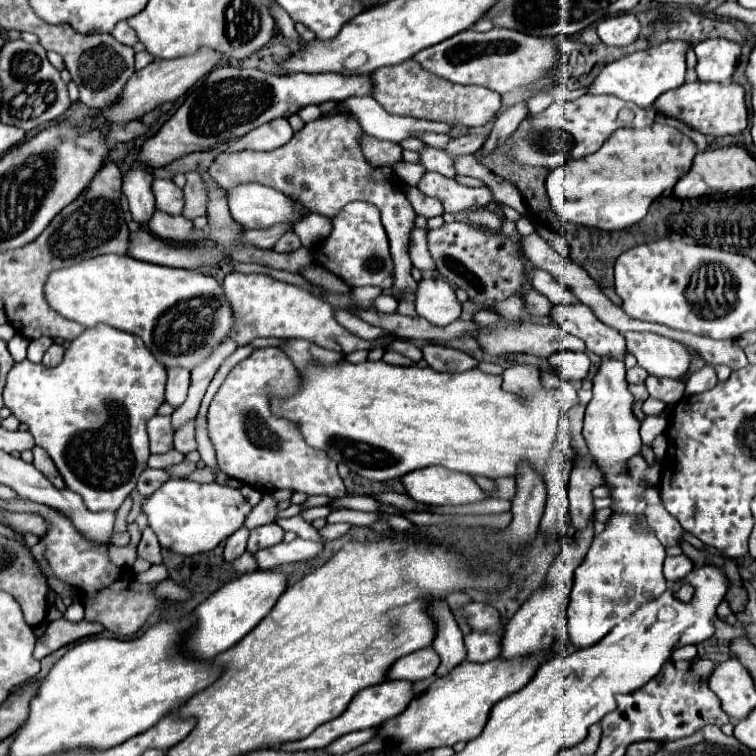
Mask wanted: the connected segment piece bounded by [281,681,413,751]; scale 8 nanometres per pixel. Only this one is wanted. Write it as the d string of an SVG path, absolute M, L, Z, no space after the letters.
M383 681L383 683L379 683L379 685L365 687L363 691L359 691L359 693L351 699L351 703L347 705L347 709L345 709L339 717L335 717L335 719L331 719L331 721L319 725L309 737L305 737L305 741L295 741L295 743L289 743L289 745L281 745L281 749L283 749L283 751L323 749L323 747L331 745L331 743L333 743L337 737L341 737L341 735L347 735L347 733L353 733L353 731L361 731L361 729L379 727L383 721L387 721L387 719L399 715L399 713L409 705L409 701L413 699L413 689L411 689L411 687L413 687L413 685L411 685L411 683L405 683L405 681Z

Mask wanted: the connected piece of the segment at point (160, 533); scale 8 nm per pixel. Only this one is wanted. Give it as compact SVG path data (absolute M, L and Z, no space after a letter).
M169 479L151 497L143 501L143 511L149 517L149 527L159 537L159 543L181 555L197 555L211 551L219 541L243 527L251 505L239 489L219 483L193 483L187 479Z

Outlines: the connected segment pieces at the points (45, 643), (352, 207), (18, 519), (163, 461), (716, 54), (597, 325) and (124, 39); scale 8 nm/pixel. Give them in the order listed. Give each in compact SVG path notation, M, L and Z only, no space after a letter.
M65 617L55 619L55 621L47 623L45 633L41 637L37 637L35 657L43 659L45 655L49 655L69 643L75 643L83 637L91 637L91 635L99 635L99 633L103 633L101 623L91 623L85 619L79 623L73 623L73 621L67 621Z
M365 201L347 203L341 209L341 213L333 219L333 231L327 237L327 241L313 253L321 265L325 265L349 287L359 285L379 285L381 289L393 287L393 259L389 253L389 241L381 225L379 211L373 203Z
M5 513L5 519L15 533L27 531L41 537L43 533L49 531L49 521L45 521L45 517L37 513Z
M173 449L173 451L165 453L165 455L151 455L149 457L149 467L153 467L153 469L169 469L169 467L181 463L183 459L185 459L185 455Z
M705 39L705 41L701 41L695 47L697 79L717 81L717 83L731 81L739 53L741 53L741 47L735 41L727 41L727 39Z
M555 305L551 317L567 333L585 341L587 351L599 355L601 359L619 359L627 357L627 345L623 335L617 329L601 323L587 305Z
M119 21L119 23L115 25L115 29L111 31L111 35L117 37L117 41L121 41L121 43L125 43L125 45L135 45L135 43L139 41L137 35L135 35L135 31L127 25L127 21Z

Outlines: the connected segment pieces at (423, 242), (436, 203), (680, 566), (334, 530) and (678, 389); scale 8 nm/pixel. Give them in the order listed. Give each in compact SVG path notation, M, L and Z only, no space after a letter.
M413 229L411 233L411 245L409 245L409 255L411 255L411 261L417 269L425 271L435 271L435 261L427 249L427 231L423 229Z
M405 187L403 189L409 203L413 205L415 213L417 215L423 215L423 217L437 217L437 215L443 215L443 205L439 199L435 197L425 197L417 187Z
M675 555L675 557L667 557L665 559L665 567L663 567L663 573L667 577L667 581L675 581L675 579L681 579L685 577L687 573L693 571L693 561L687 557L687 555Z
M339 523L339 525L325 525L323 529L319 529L319 533L321 533L321 537L325 537L325 539L339 539L339 537L343 537L349 529L351 529L349 523Z
M647 377L645 385L647 385L647 391L651 397L665 401L667 405L679 401L683 397L683 389L685 389L685 385L681 381L665 379L665 377Z

